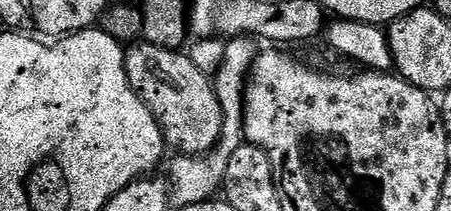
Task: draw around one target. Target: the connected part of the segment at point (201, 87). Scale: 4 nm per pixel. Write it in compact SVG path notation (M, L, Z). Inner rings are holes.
M145 38L131 43L124 55L128 82L162 127L167 145L184 156L204 156L212 152L222 139L224 126L224 114L213 79L199 70L185 51L149 44Z

